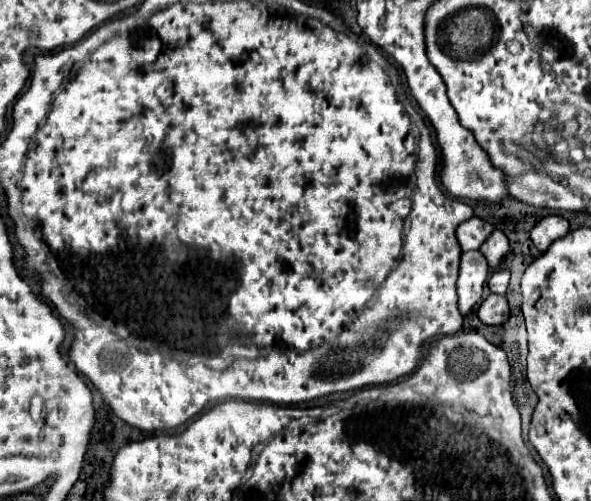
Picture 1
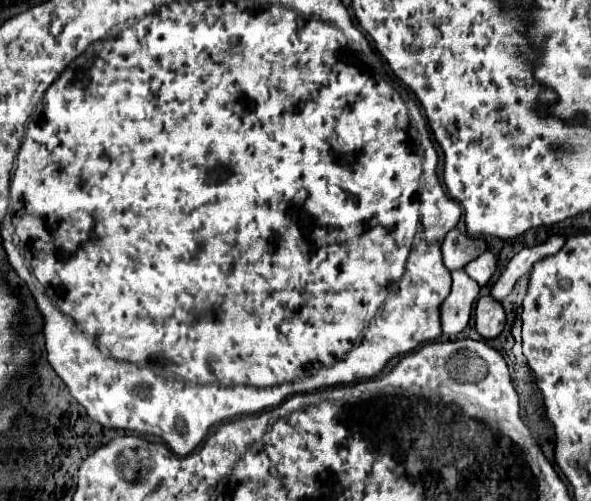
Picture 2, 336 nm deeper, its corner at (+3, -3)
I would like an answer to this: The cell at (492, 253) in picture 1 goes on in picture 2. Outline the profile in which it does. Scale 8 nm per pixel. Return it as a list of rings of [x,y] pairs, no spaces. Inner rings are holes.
[[[487,250],[485,254],[481,254],[477,260],[469,262],[465,266],[465,272],[479,284],[479,286],[485,286],[489,282],[489,278],[493,276],[495,272],[495,256]]]

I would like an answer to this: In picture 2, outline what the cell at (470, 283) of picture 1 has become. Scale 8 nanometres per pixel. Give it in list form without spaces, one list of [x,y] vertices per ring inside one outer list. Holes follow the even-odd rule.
[[[455,270],[451,272],[451,276],[453,276],[451,294],[443,300],[439,308],[443,336],[455,336],[467,326],[473,310],[473,302],[479,296],[477,282],[471,280],[465,274],[465,270]]]

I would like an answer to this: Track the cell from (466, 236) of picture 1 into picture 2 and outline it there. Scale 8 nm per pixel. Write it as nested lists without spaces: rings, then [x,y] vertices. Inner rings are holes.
[[[457,228],[451,230],[443,240],[443,264],[449,270],[461,270],[471,260],[481,256],[487,250],[485,242],[479,238],[471,238],[461,234]]]

